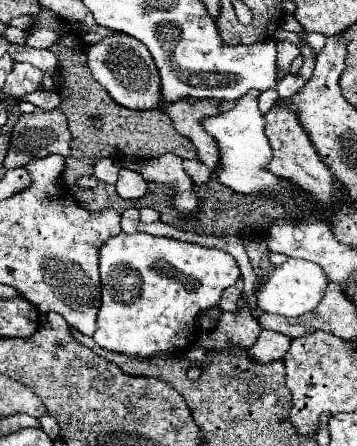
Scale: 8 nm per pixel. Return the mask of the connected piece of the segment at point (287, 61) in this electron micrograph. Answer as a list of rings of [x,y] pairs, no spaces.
[[[288,41],[278,43],[278,61],[276,61],[278,71],[288,73],[292,61],[294,61],[298,55],[300,55],[300,49],[298,49],[294,43],[288,43]]]

